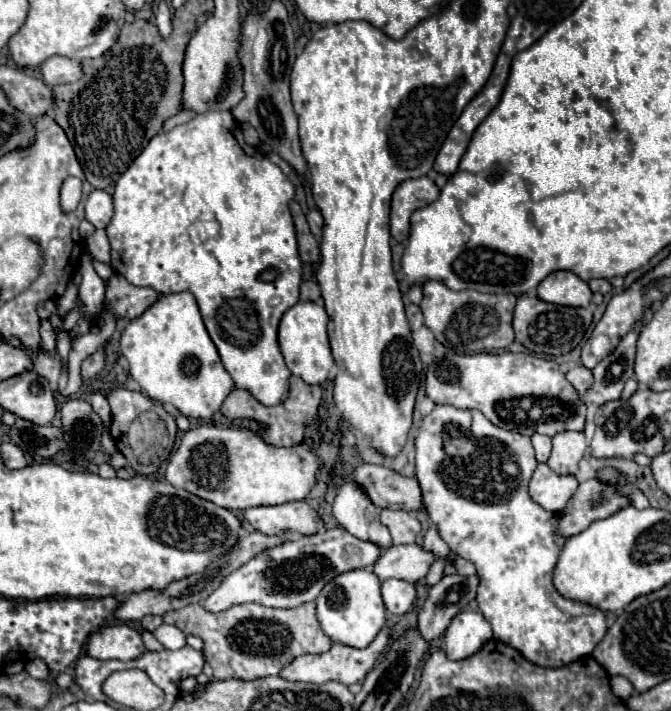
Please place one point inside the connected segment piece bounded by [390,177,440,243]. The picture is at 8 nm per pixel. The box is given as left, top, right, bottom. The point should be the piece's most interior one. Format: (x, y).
(415, 193)

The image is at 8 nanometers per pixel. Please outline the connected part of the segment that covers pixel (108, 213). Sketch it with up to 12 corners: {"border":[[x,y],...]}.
{"border":[[94,189],[86,219],[104,229],[112,219],[112,195]]}

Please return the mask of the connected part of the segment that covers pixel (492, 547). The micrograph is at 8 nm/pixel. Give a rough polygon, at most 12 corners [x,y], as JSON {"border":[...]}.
{"border":[[436,405],[416,437],[430,523],[474,563],[494,637],[586,657],[598,607],[562,597],[566,537],[528,495],[530,437]]}

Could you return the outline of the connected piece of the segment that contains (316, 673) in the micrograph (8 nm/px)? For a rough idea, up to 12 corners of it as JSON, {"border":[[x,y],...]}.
{"border":[[384,629],[366,649],[334,643],[296,657],[280,671],[288,681],[362,683],[384,653]]}

